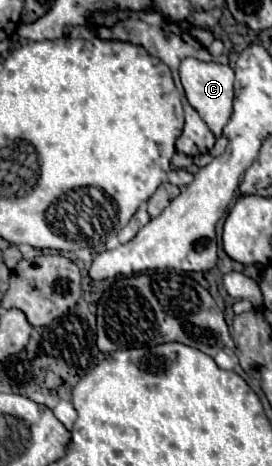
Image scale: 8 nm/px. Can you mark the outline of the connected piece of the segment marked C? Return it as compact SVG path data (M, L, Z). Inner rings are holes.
M184 59L180 65L180 79L188 97L188 103L200 113L200 117L208 123L216 136L214 147L210 150L213 157L225 152L228 139L222 135L222 129L232 117L232 101L234 101L234 71L230 65L218 63L200 63L198 59Z

